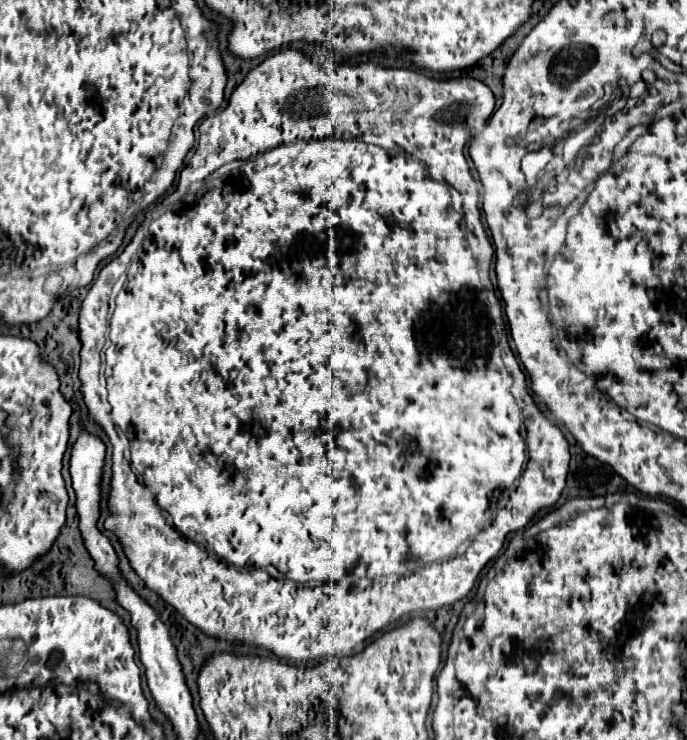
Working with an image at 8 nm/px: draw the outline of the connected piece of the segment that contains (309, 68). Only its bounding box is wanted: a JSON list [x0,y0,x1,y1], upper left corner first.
[78,46,570,663]

